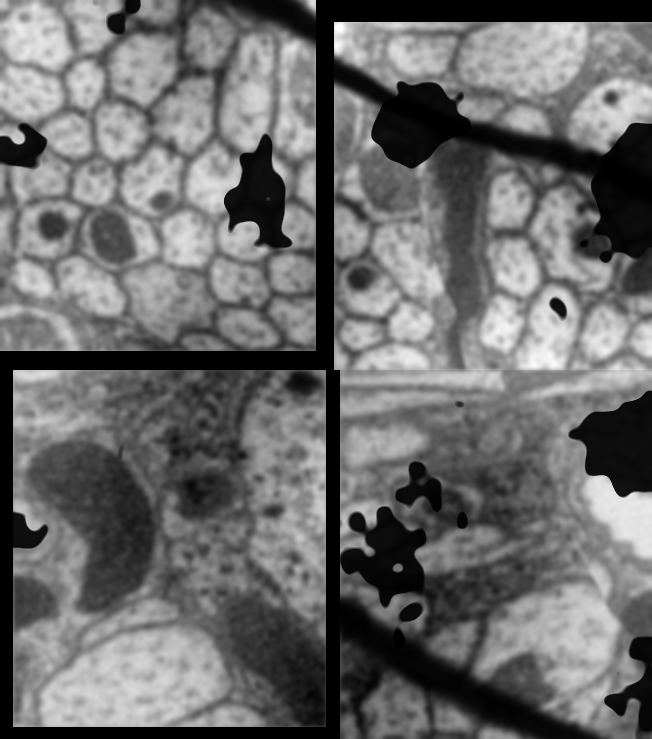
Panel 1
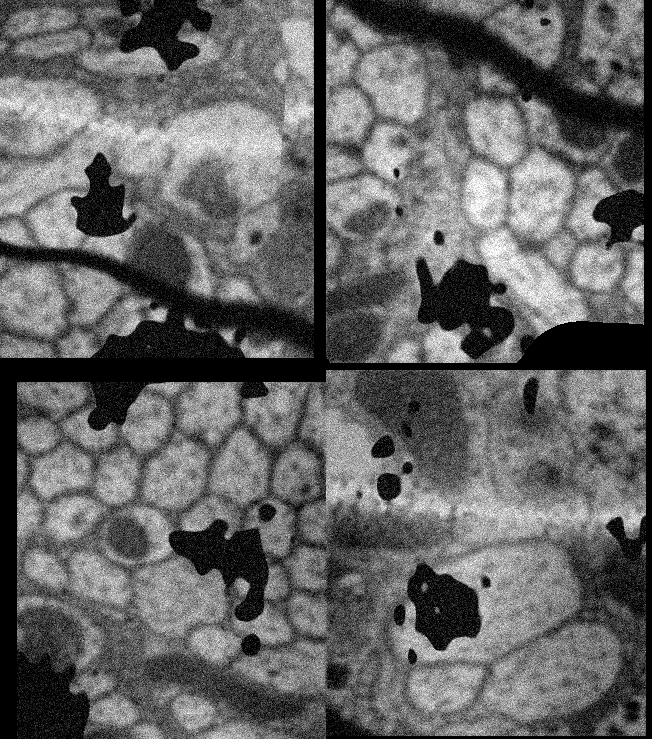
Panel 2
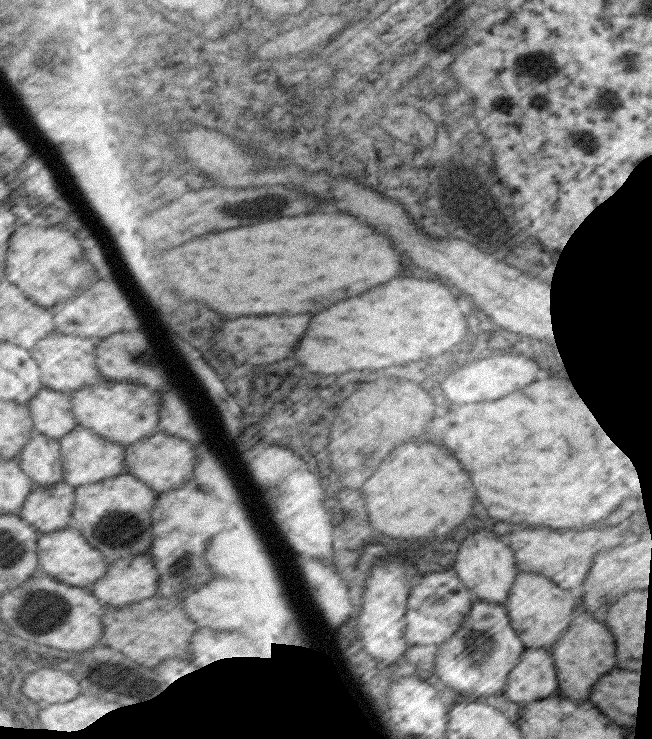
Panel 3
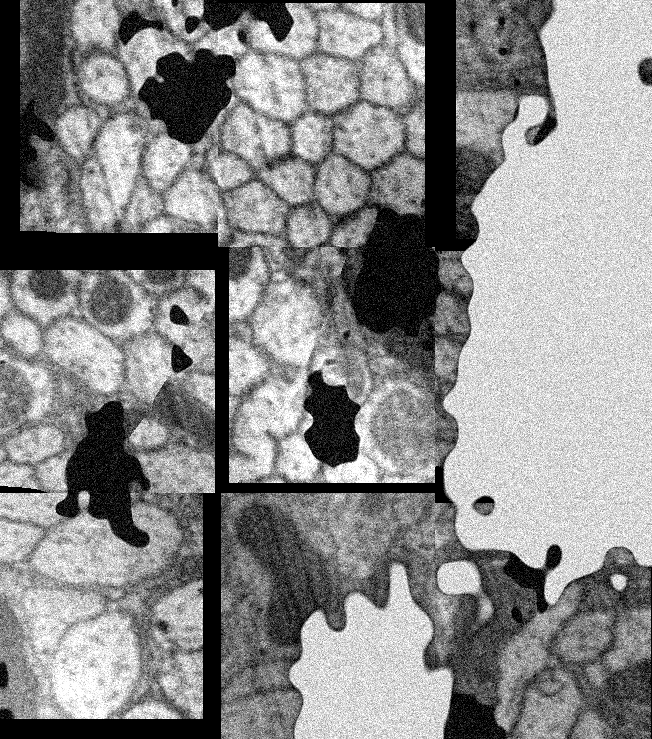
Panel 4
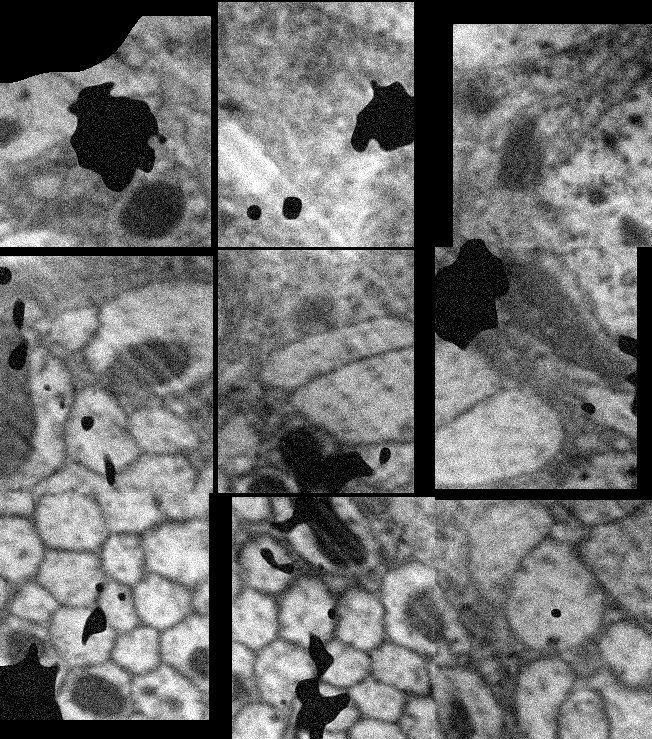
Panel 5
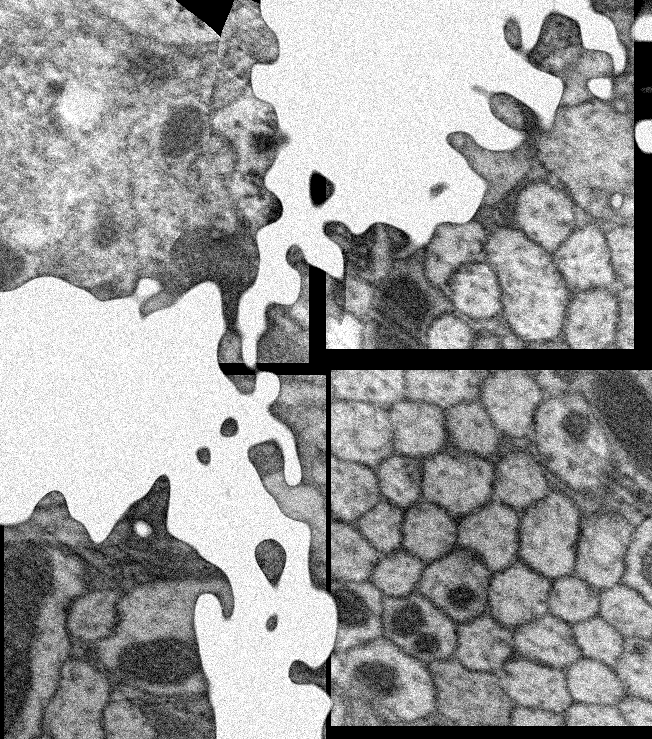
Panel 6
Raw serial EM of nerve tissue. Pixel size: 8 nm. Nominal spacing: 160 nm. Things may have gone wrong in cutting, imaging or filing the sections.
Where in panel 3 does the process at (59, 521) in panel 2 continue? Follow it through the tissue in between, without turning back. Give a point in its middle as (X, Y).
(1, 554)

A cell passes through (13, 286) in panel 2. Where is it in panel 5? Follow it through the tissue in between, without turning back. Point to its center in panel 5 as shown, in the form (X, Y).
(69, 521)

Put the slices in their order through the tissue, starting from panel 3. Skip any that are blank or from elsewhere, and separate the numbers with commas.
3, 5, 6, 4, 1, 2

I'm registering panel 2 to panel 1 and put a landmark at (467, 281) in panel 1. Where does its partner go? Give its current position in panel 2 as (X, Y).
(459, 161)

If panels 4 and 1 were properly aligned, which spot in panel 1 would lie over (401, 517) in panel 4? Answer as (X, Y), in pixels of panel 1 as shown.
(204, 441)

